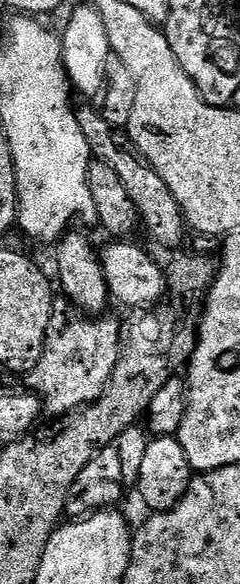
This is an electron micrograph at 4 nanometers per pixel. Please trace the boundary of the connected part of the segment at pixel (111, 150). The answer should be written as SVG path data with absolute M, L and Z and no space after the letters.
M86 103L83 109L77 110L80 131L84 131L84 139L88 139L90 156L95 161L100 161L112 167L116 171L117 178L120 179L128 193L128 199L135 204L141 226L146 227L151 239L158 245L163 245L166 249L177 250L182 240L188 234L188 226L176 199L172 199L172 191L168 191L168 183L160 179L160 175L152 166L146 162L144 155L132 143L129 132L126 129L112 127L102 118L101 112L94 109L93 104Z

